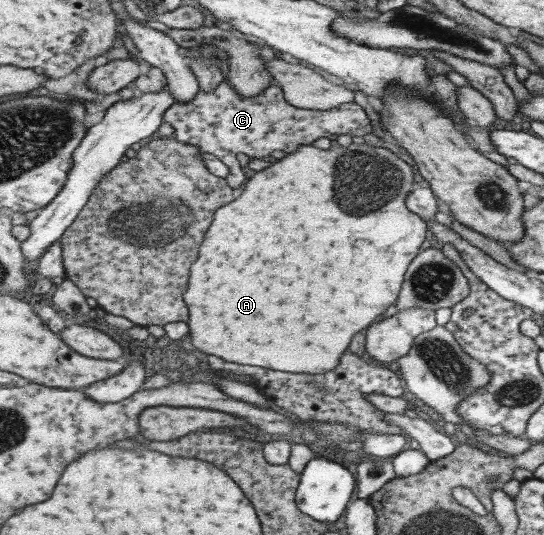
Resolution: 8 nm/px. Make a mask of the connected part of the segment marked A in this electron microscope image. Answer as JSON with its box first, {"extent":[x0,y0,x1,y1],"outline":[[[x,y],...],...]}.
{"extent":[187,142,427,375],"outline":[[[365,142],[351,143],[348,146],[337,144],[337,147],[330,147],[327,150],[306,144],[300,146],[297,152],[287,154],[276,162],[277,164],[269,166],[261,174],[255,173],[249,180],[245,192],[233,204],[225,205],[225,208],[222,207],[215,214],[211,232],[207,232],[207,240],[203,242],[203,252],[199,254],[199,260],[195,262],[195,268],[191,268],[191,288],[187,292],[187,306],[191,308],[190,338],[192,344],[195,344],[194,348],[198,351],[223,356],[227,362],[243,362],[243,364],[253,364],[261,368],[297,374],[322,375],[334,371],[339,366],[355,334],[368,329],[373,322],[377,322],[381,314],[385,314],[389,306],[396,304],[403,285],[406,283],[407,272],[419,254],[421,242],[425,240],[427,224],[423,224],[419,214],[412,212],[407,205],[407,195],[415,190],[413,189],[413,170],[391,150],[371,146]]]}

